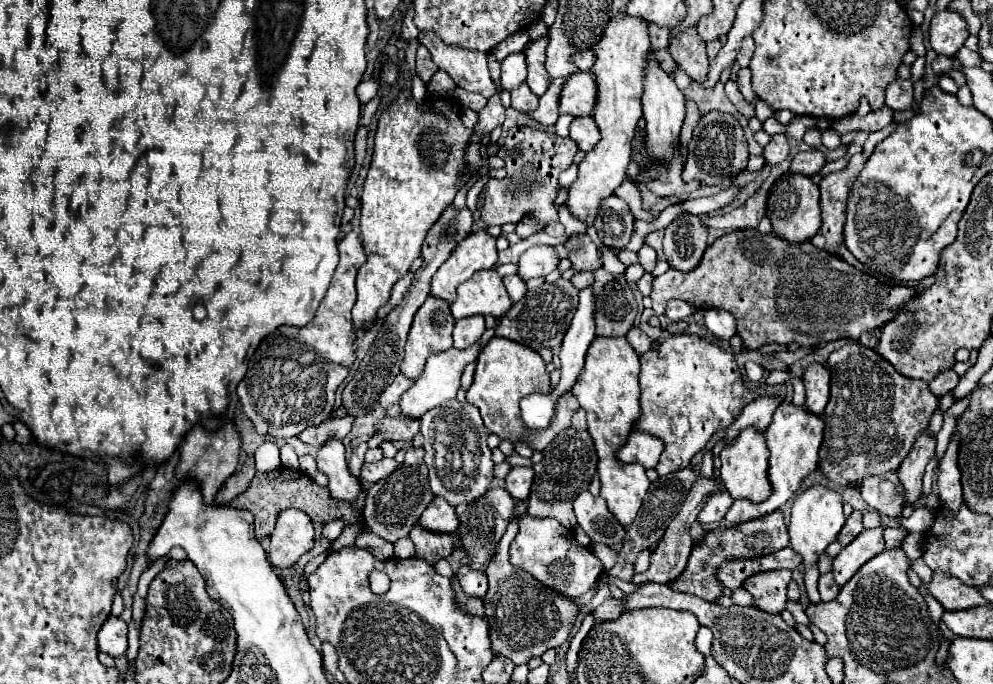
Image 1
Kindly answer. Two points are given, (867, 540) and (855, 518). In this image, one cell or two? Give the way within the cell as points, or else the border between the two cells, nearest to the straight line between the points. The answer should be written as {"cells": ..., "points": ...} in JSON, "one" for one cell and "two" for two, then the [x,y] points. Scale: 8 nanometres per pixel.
{"cells":"two","points":[[833,560],[865,528]]}

